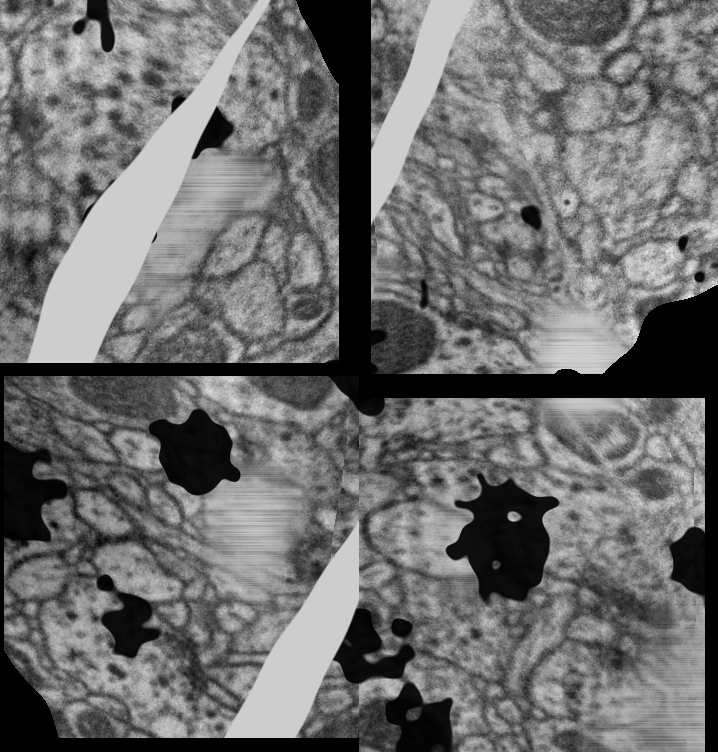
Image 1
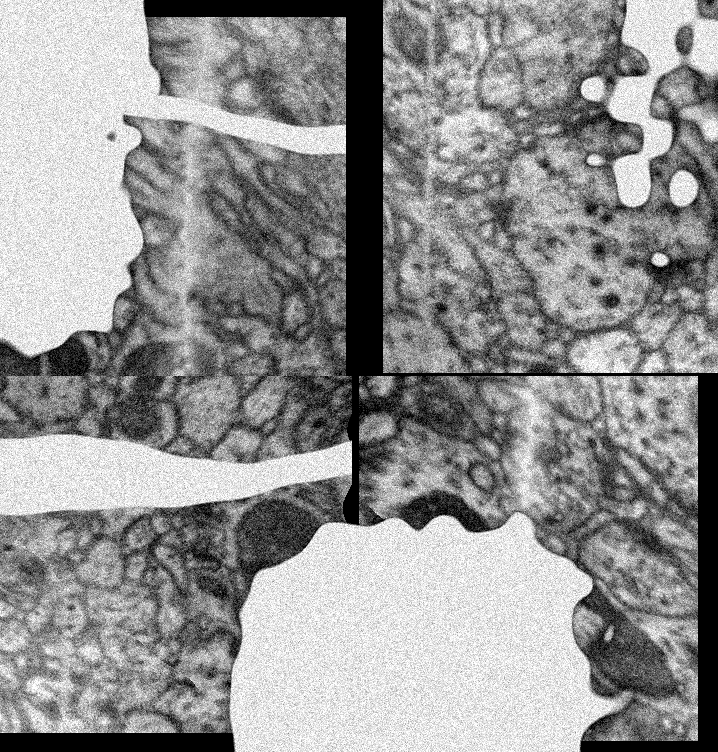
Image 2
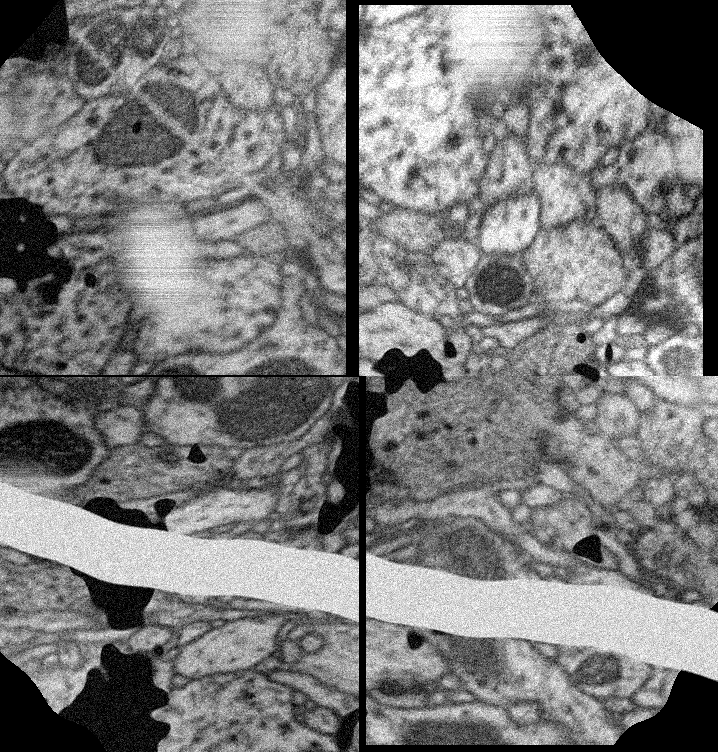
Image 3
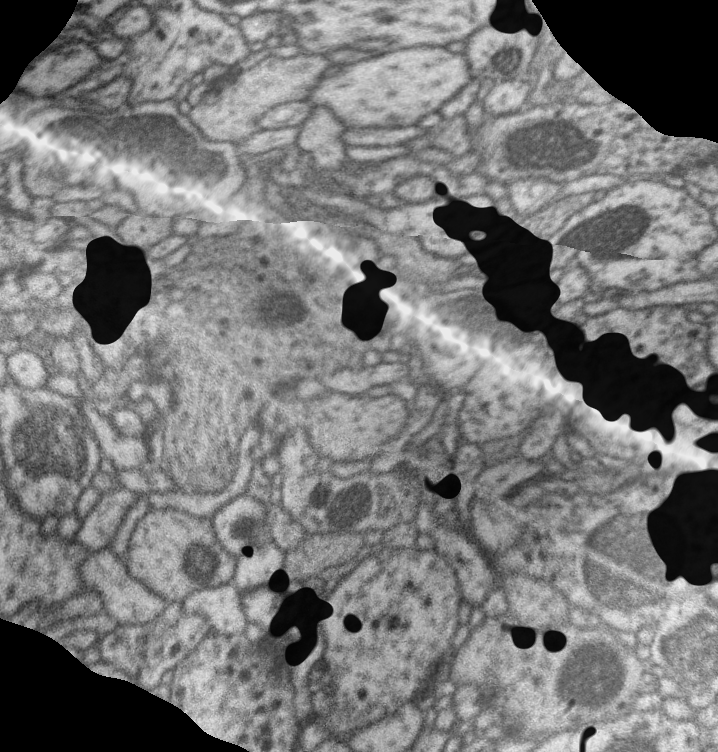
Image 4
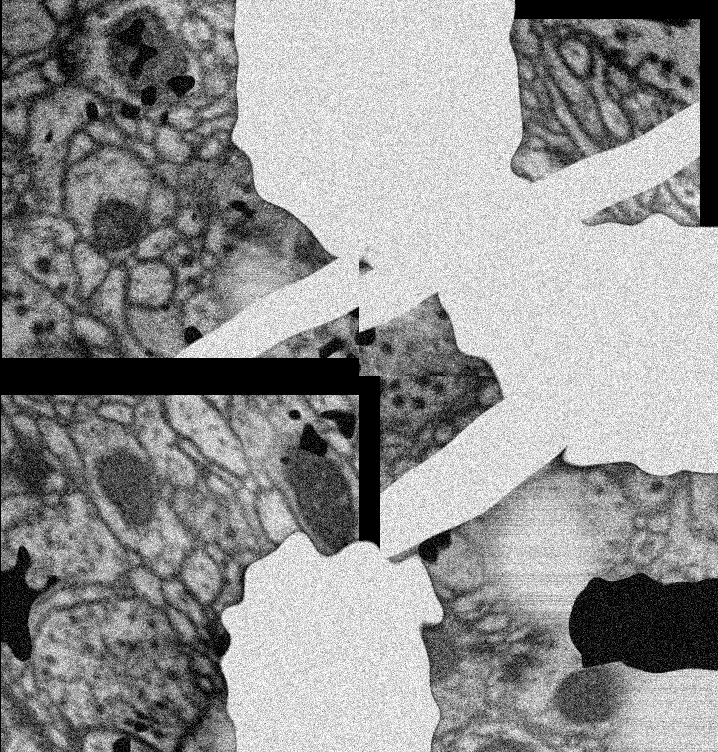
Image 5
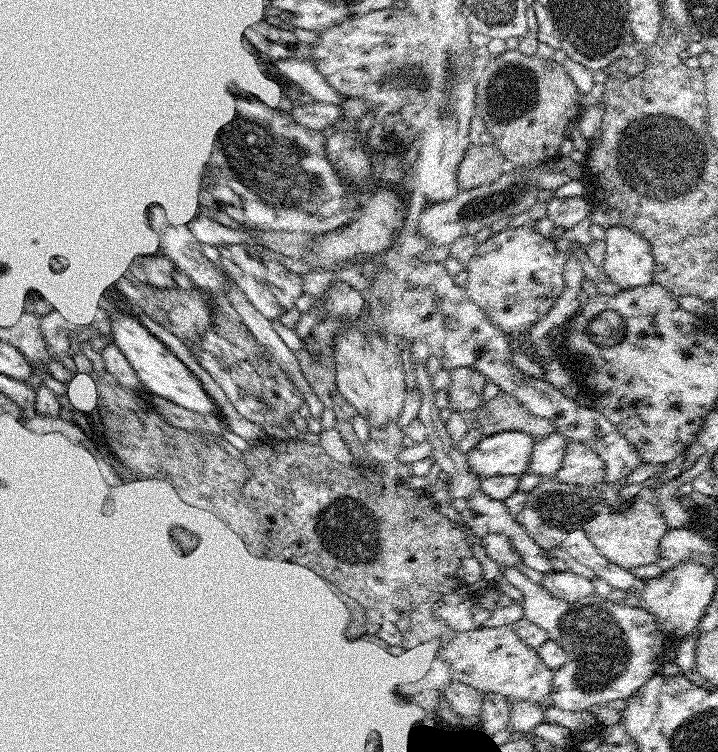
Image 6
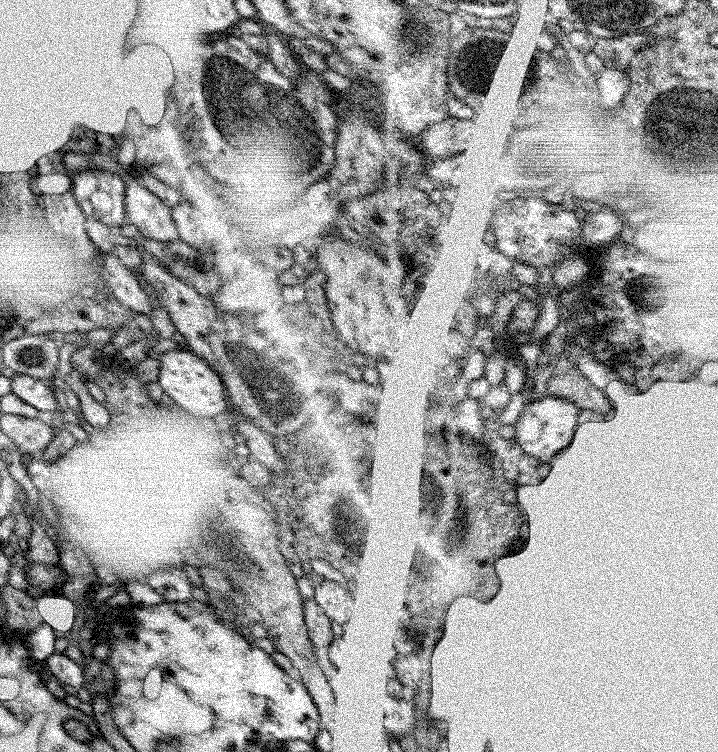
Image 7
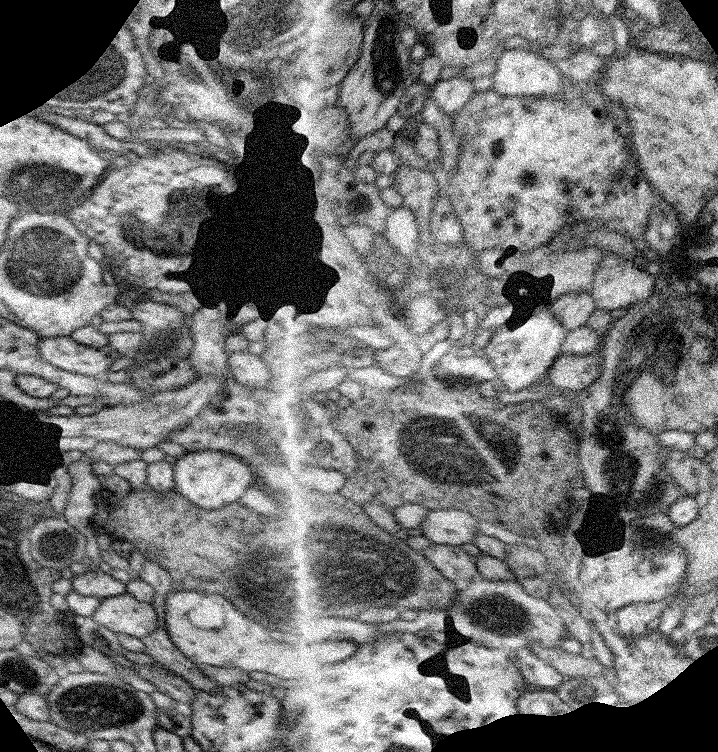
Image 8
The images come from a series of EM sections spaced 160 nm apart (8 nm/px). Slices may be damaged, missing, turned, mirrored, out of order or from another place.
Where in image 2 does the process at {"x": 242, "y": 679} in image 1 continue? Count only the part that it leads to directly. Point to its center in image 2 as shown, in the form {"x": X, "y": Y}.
{"x": 121, "y": 313}

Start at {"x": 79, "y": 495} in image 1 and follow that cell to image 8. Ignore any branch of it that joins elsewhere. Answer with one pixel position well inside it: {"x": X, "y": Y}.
{"x": 102, "y": 584}

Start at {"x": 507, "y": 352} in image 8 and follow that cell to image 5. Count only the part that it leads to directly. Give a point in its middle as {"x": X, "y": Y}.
{"x": 147, "y": 282}

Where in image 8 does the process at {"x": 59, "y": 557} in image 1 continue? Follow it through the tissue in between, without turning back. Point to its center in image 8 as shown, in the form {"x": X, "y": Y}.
{"x": 125, "y": 614}

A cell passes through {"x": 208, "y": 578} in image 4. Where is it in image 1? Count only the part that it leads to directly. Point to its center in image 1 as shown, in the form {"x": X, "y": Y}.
{"x": 251, "y": 298}

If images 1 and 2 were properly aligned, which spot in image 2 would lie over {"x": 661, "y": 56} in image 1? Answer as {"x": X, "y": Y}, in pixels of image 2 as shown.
{"x": 171, "y": 517}

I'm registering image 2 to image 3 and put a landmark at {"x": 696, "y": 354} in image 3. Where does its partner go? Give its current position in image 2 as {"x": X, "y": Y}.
{"x": 217, "y": 590}

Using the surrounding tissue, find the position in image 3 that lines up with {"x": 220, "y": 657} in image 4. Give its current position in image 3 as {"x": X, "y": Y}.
{"x": 569, "y": 146}

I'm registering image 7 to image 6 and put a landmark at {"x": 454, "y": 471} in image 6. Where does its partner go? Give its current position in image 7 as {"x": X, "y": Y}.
{"x": 521, "y": 433}

